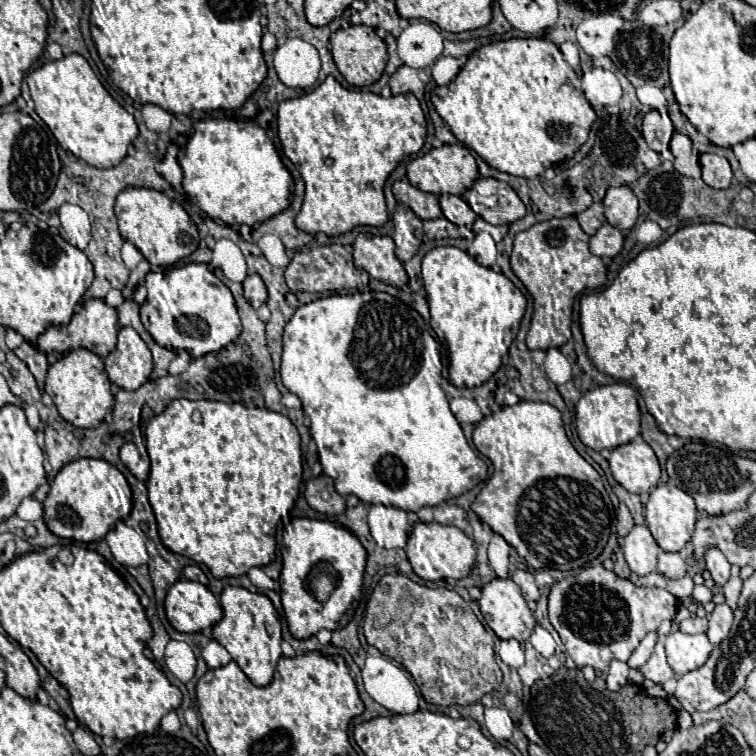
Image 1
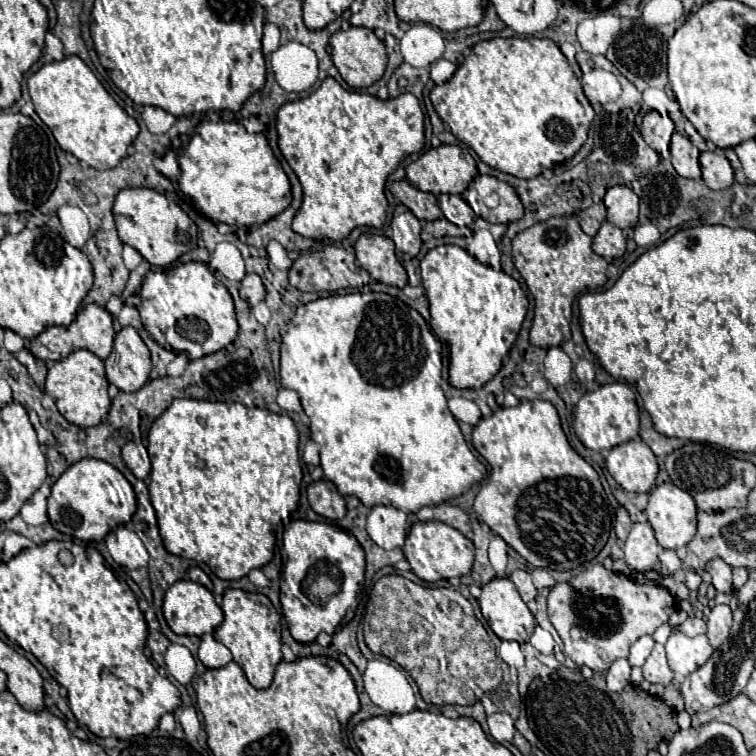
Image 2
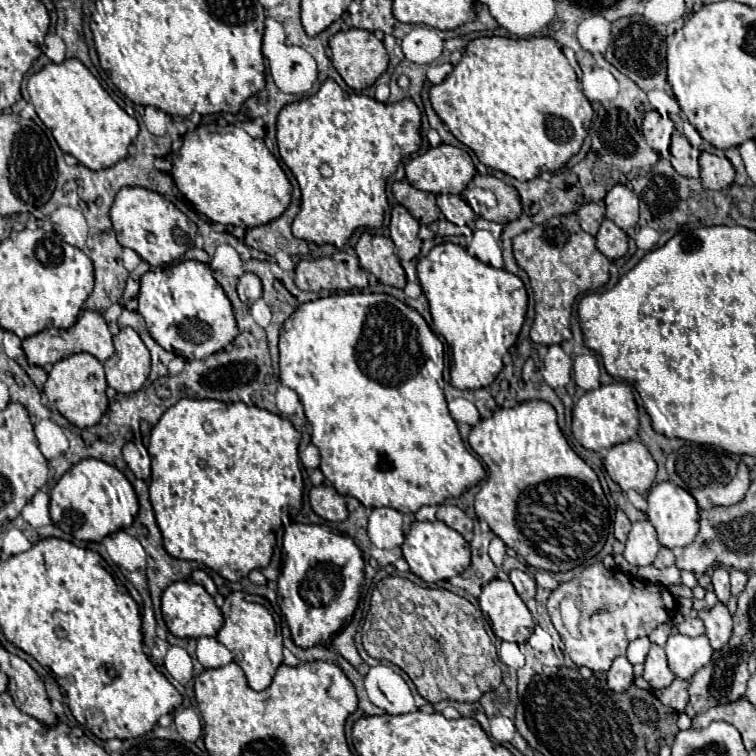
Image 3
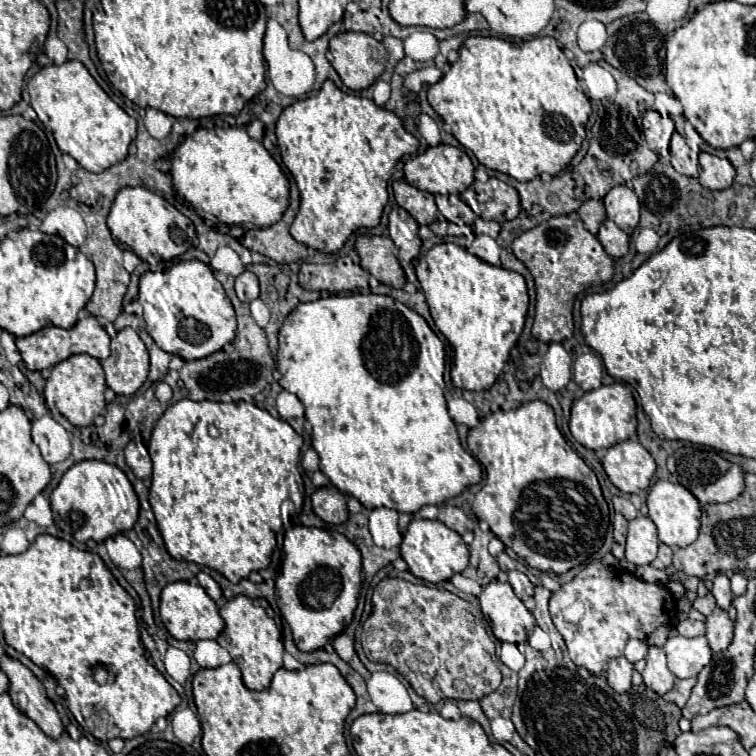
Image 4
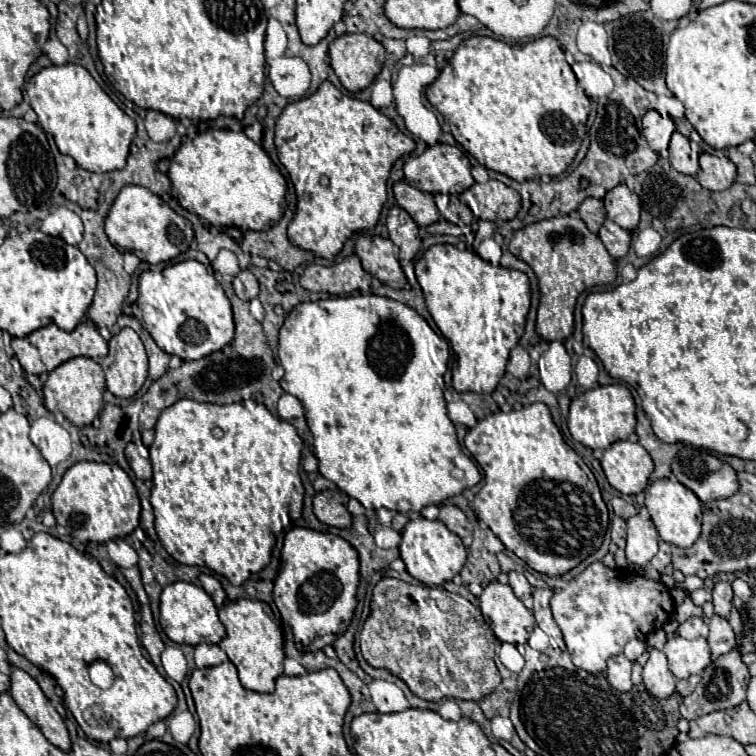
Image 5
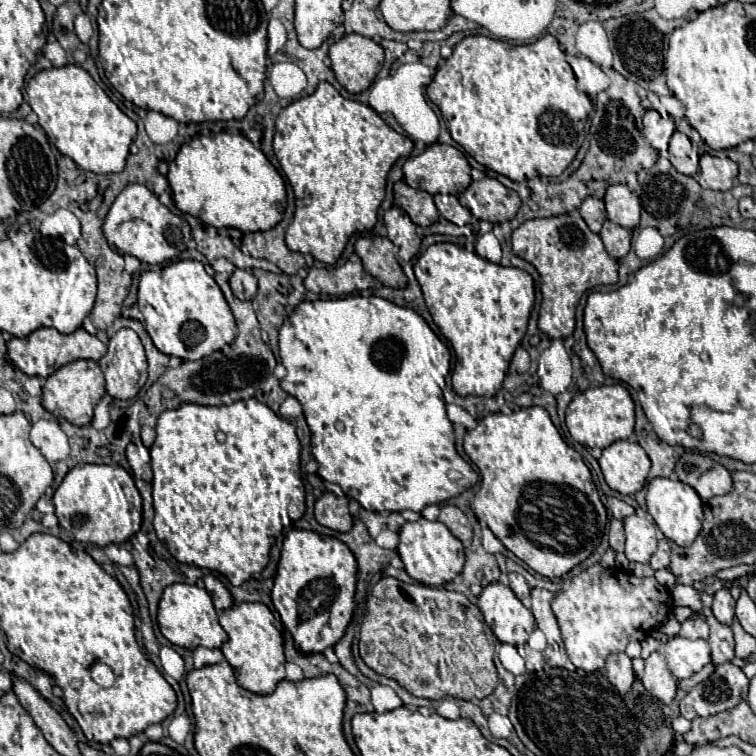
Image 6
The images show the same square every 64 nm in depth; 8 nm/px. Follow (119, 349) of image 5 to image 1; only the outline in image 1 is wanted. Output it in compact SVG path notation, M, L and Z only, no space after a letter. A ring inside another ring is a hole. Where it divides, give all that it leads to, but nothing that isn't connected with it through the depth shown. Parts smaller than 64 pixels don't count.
M120 328L118 344L104 358L104 364L110 382L124 390L140 388L154 368L152 354L134 328Z

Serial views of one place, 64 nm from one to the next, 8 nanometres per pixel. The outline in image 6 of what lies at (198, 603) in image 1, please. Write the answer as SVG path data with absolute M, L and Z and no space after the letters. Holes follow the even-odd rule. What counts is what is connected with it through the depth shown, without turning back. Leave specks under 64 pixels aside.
M172 584L164 588L158 606L158 626L162 636L168 638L172 644L190 650L198 646L220 648L228 640L228 634L218 622L218 614L216 608L212 606L212 598L204 588L196 584Z

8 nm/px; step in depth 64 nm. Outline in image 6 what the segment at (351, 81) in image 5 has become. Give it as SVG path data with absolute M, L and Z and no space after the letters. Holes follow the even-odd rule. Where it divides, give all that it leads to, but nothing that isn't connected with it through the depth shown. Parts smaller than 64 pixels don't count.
M344 34L330 46L330 60L336 80L350 94L364 92L376 80L384 62L384 50L372 38Z

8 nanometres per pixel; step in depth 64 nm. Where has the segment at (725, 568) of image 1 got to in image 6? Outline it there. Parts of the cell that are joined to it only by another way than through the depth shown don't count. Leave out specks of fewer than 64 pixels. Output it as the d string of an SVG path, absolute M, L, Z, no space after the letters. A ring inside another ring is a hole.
M722 588L714 594L714 604L712 604L712 612L714 616L722 622L722 624L732 624L732 618L734 618L734 598L730 596L730 590L728 588Z

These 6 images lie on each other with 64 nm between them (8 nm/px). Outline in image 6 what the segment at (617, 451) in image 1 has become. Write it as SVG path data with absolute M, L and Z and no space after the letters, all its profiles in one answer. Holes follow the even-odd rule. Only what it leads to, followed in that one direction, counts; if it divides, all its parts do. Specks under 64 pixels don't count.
M618 440L602 450L598 460L606 484L620 494L636 494L644 488L650 458L638 442Z

